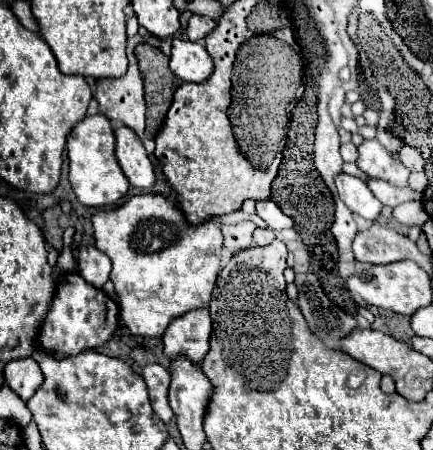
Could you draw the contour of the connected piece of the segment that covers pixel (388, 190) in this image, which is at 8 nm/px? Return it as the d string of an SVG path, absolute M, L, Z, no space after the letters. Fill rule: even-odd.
M370 179L370 181L368 181L368 187L370 187L370 191L382 201L382 205L386 205L386 207L390 207L390 209L398 207L398 205L404 203L404 201L410 201L410 195L408 195L406 191L394 187L394 185L390 185L390 183L384 183L384 181Z

